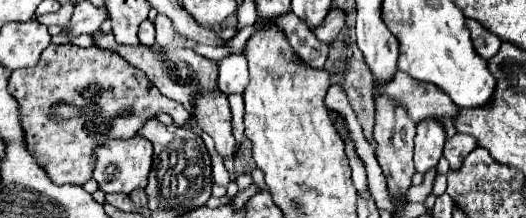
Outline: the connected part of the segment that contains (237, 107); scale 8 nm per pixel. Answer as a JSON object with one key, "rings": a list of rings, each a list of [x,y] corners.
{"rings":[[[230,95],[228,101],[230,101],[230,109],[232,109],[232,129],[234,129],[234,137],[236,137],[236,149],[240,149],[242,143],[246,141],[244,123],[242,123],[244,99],[242,99],[242,95]]]}

